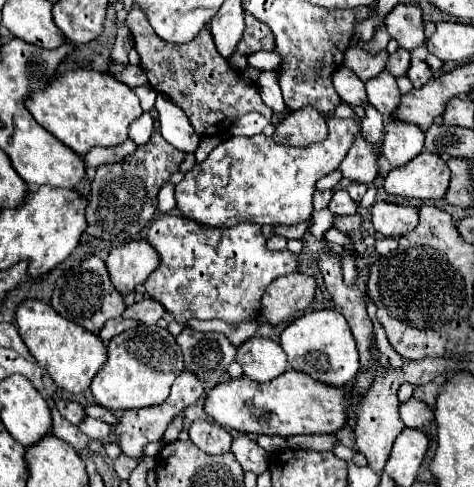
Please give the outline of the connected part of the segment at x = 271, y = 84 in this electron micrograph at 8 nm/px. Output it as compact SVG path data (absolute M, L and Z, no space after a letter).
M275 70L261 72L258 86L259 92L261 92L261 100L273 110L273 114L283 114L283 110L287 110L287 106L281 98L281 90L277 86L277 72Z

